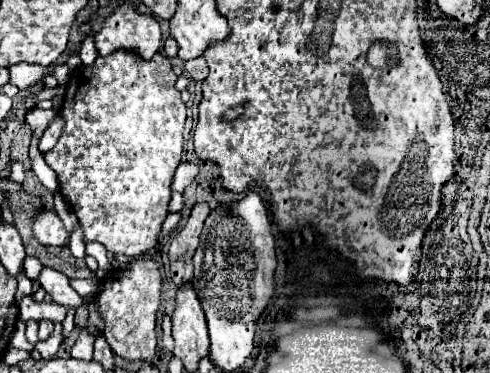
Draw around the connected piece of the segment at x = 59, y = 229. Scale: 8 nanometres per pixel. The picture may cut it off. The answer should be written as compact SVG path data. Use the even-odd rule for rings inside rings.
M40 210L40 214L34 216L34 234L40 244L44 246L68 246L70 244L70 232L64 228L62 220L56 216L56 212Z

